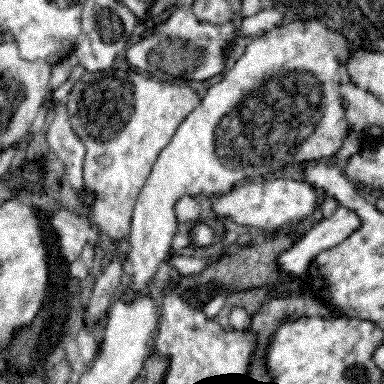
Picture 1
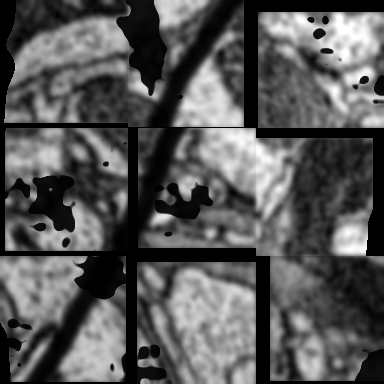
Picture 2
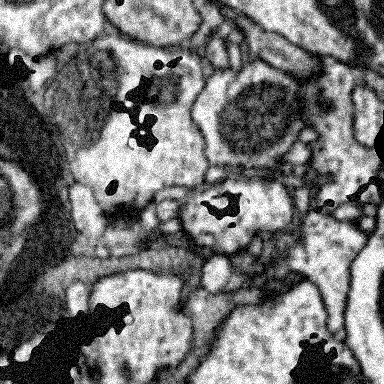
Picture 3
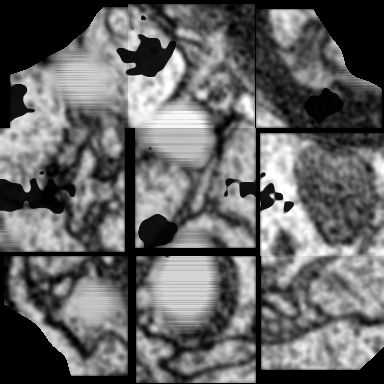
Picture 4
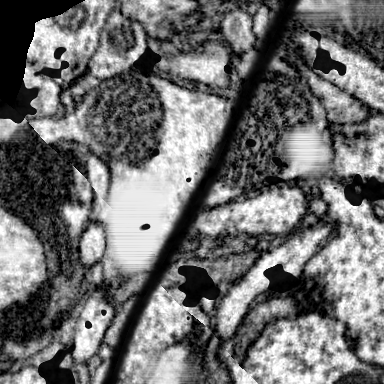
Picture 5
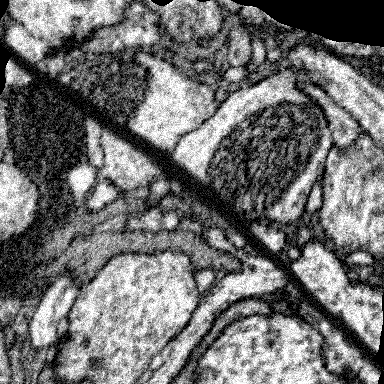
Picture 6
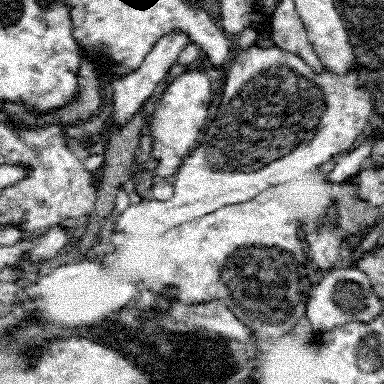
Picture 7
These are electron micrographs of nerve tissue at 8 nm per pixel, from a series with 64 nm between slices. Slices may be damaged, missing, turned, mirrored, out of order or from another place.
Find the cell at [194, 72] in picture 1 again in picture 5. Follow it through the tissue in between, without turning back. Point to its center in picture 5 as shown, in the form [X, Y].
[211, 68]

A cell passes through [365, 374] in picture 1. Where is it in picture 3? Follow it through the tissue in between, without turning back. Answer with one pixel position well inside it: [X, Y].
[262, 352]

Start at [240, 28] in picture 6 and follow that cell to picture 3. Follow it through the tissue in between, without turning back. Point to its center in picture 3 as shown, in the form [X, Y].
[215, 54]

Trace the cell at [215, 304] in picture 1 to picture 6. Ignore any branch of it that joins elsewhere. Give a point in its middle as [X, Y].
[204, 279]

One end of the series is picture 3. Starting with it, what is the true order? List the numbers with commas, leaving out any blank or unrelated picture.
3, 4, 2, 6, 5, 7, 1

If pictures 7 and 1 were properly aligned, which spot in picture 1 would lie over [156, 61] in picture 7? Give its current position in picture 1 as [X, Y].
[322, 237]

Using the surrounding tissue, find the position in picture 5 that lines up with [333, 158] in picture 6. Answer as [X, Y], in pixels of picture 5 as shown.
[327, 123]

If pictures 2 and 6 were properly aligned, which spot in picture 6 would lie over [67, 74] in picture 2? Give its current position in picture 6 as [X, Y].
[339, 113]

